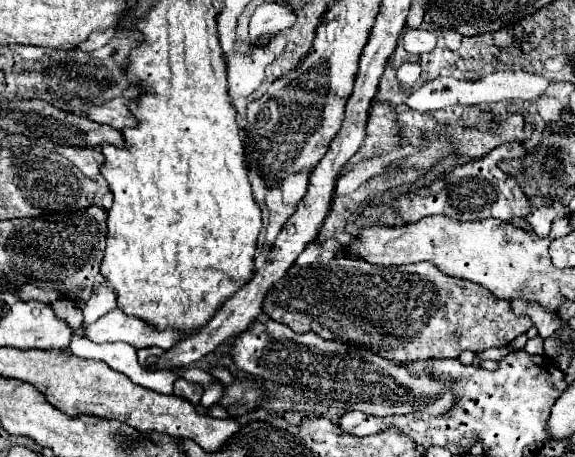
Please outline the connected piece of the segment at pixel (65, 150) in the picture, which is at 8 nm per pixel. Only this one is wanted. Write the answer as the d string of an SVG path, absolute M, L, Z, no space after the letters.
M54 147L56 153L70 159L86 177L94 179L100 175L102 165L106 163L100 149L78 149L78 147Z

